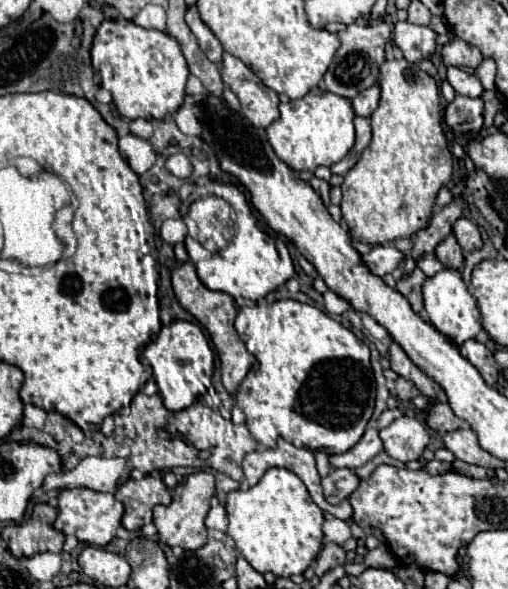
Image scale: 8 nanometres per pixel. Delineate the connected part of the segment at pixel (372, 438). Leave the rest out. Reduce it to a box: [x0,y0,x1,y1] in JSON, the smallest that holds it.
[330,429,384,469]

